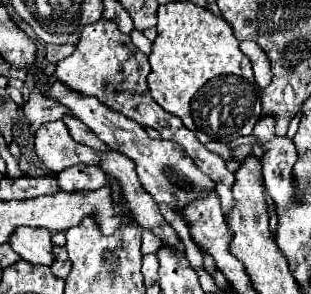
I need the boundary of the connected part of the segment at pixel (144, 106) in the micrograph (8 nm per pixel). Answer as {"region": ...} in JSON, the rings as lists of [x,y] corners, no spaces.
{"region":[[[102,18],[102,20],[98,20],[92,26],[86,26],[82,30],[82,38],[76,44],[76,50],[68,58],[58,62],[56,72],[54,72],[54,80],[60,80],[68,88],[82,92],[86,96],[96,96],[104,104],[108,104],[110,108],[132,118],[134,122],[138,122],[142,126],[156,128],[164,140],[178,142],[186,150],[186,154],[194,160],[194,164],[214,180],[216,192],[218,192],[220,202],[222,202],[222,210],[224,210],[224,214],[228,214],[230,212],[230,184],[234,184],[234,176],[228,172],[224,160],[218,154],[208,152],[206,146],[194,136],[194,132],[190,132],[182,124],[182,120],[178,116],[174,116],[174,114],[170,114],[158,106],[158,102],[148,92],[148,80],[146,80],[148,74],[150,74],[148,56],[144,56],[132,44],[130,36],[124,34],[118,28],[118,24],[114,24],[114,20]]]}

